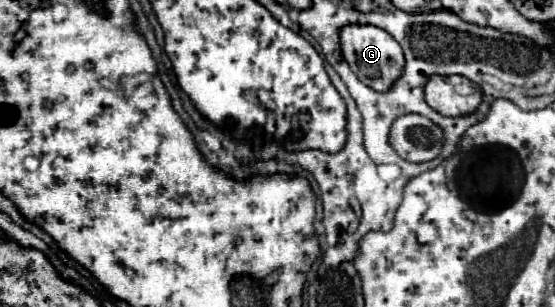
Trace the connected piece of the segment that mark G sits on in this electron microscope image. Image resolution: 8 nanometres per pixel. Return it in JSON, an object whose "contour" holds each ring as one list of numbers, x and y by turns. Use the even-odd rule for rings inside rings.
{"contour":[[346,24,340,28,340,48,342,56,348,62,350,70,370,88,374,90,388,90,394,80,400,78,404,56,400,44,382,28,372,24]]}

